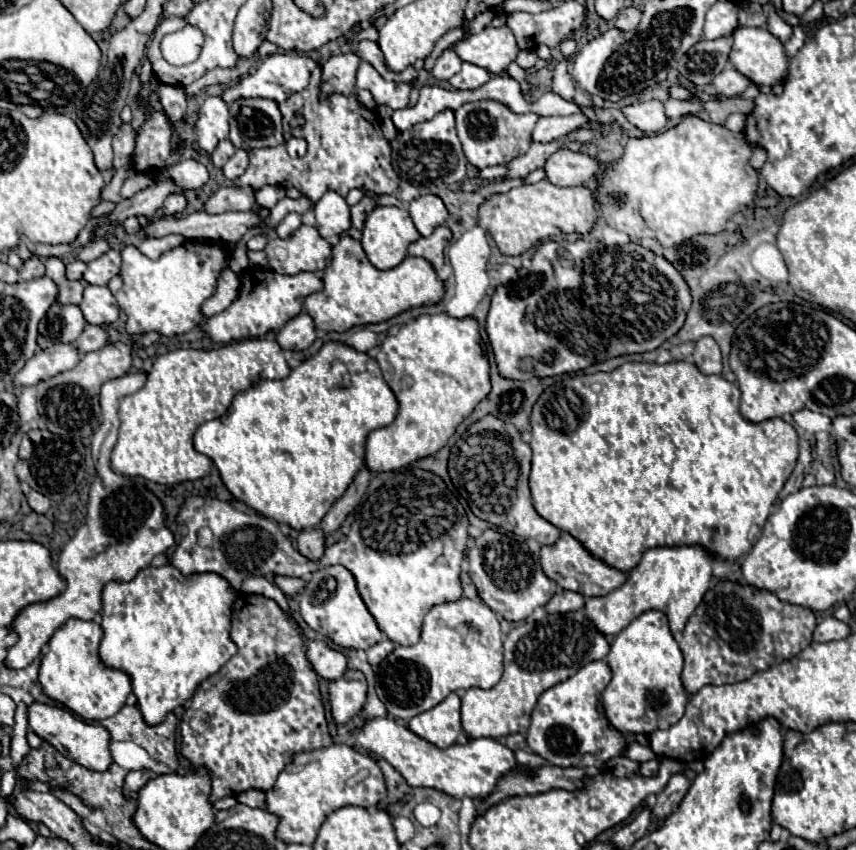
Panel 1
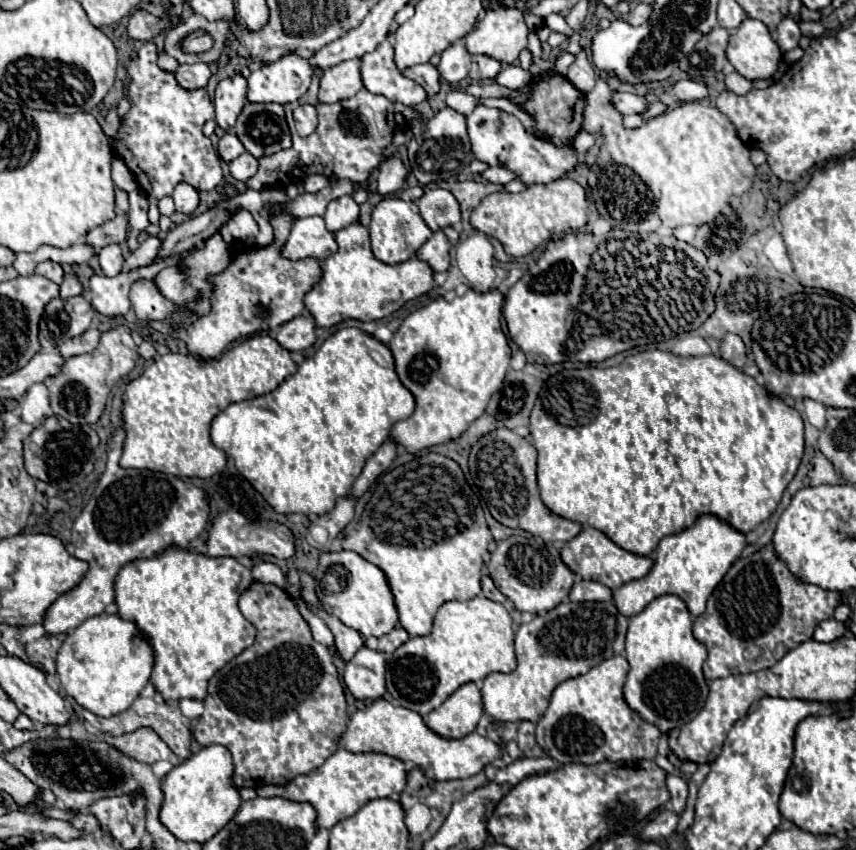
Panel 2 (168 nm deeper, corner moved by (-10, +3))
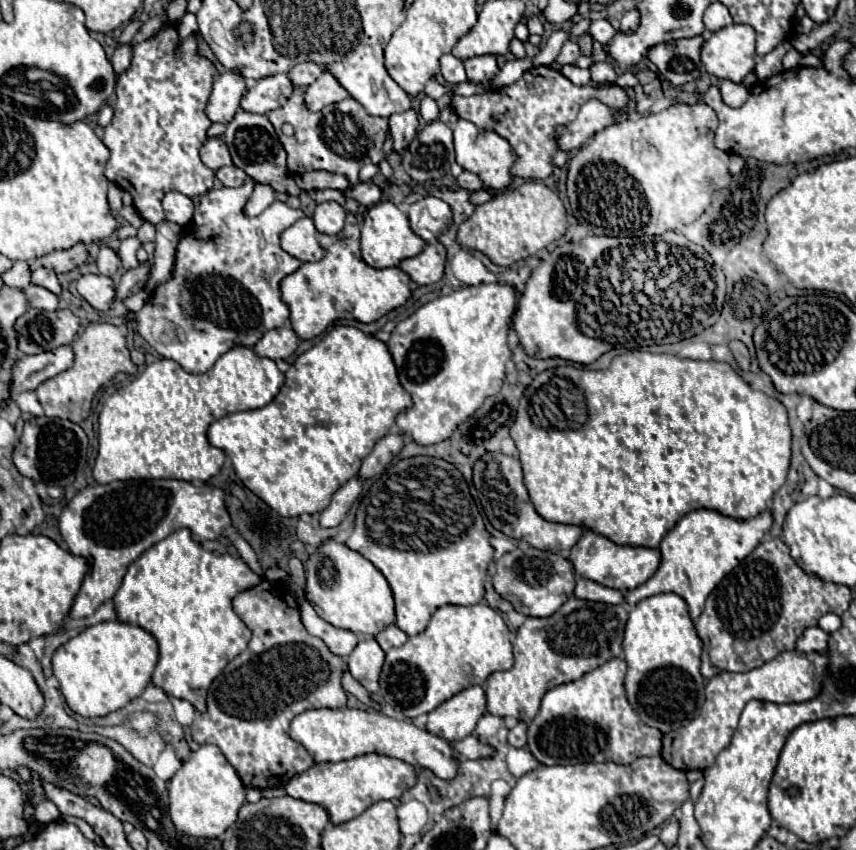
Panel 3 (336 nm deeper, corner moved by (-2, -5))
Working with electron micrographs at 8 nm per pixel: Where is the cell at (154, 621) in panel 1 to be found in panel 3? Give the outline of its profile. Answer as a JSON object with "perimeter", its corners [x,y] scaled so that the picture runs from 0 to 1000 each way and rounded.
{"perimeter":[[[221,622],[202,625],[197,632],[181,639],[162,658],[158,658],[144,679],[144,688],[134,698],[132,707],[139,731],[172,740],[186,756],[186,780],[179,789],[179,804],[193,811],[195,818],[216,822],[232,839],[239,839],[239,820],[244,806],[270,775],[289,764],[293,752],[291,738],[277,726],[270,707],[277,698],[305,686],[305,681],[307,679],[303,679],[279,653],[251,653],[239,648],[230,636],[225,636]]]}

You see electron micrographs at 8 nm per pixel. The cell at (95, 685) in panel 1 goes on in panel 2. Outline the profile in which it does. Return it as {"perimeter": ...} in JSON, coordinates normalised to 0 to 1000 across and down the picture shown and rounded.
{"perimeter":[[[118,721],[99,728],[97,735],[92,735],[78,747],[67,768],[67,794],[71,799],[76,815],[85,820],[95,832],[116,844],[132,844],[146,836],[162,820],[162,813],[172,806],[176,787],[179,787],[179,766],[174,756],[160,745],[158,733],[144,731],[139,724]]]}

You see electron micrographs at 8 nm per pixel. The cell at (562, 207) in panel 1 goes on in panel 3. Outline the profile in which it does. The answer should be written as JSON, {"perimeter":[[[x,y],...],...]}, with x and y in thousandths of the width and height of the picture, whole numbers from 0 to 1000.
{"perimeter":[[[613,213],[604,220],[592,220],[583,227],[578,227],[576,234],[571,234],[569,239],[564,241],[557,241],[553,253],[536,265],[536,272],[534,272],[534,286],[539,291],[546,291],[546,293],[555,293],[555,295],[562,295],[564,300],[569,300],[574,305],[574,309],[578,312],[588,312],[588,314],[595,314],[599,312],[602,307],[606,305],[613,305],[618,300],[625,300],[630,293],[639,291],[641,286],[646,286],[648,281],[658,279],[662,272],[662,255],[660,255],[660,244],[655,239],[655,234],[651,232],[648,225],[644,225],[641,220],[637,220],[634,215],[627,215],[627,213]]]}

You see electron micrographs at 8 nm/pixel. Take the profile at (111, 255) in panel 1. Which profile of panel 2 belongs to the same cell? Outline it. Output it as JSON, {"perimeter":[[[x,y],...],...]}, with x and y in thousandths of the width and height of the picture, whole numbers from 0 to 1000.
{"perimeter":[[[125,288],[116,295],[116,312],[118,312],[118,319],[120,324],[125,326],[134,326],[141,321],[141,312],[144,312],[144,298],[141,298],[141,291],[139,288]]]}

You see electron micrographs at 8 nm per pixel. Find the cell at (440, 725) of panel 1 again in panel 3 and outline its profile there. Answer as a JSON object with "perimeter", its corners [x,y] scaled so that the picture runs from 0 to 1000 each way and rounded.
{"perimeter":[[[553,806],[515,827],[499,841],[499,860],[522,872],[553,862],[560,844],[569,836],[569,820],[562,806]]]}

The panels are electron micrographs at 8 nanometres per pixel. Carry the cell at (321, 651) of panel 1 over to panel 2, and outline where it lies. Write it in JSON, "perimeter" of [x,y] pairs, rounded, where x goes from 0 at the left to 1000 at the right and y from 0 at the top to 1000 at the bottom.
{"perimeter":[[[375,721],[375,728],[384,735],[384,740],[391,747],[391,761],[398,768],[398,775],[405,780],[408,775],[412,775],[412,771],[424,761],[424,749],[417,747],[417,742],[403,738],[396,728],[389,728],[382,721]]]}

